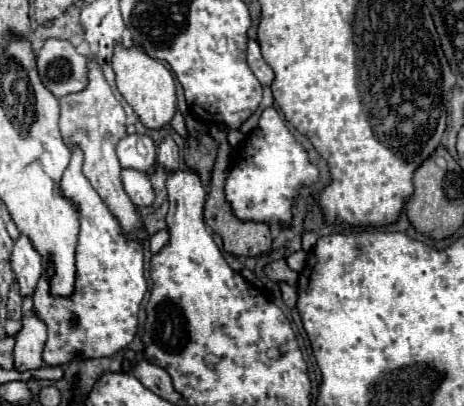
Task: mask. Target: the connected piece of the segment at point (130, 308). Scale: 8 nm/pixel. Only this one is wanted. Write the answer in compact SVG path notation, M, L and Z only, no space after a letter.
M73 149L71 163L61 179L63 195L67 195L67 199L71 199L79 207L81 215L75 293L71 295L71 299L59 299L49 293L51 267L47 267L33 293L35 313L47 323L49 329L49 337L43 349L43 361L53 367L73 361L75 353L81 353L81 357L85 359L93 359L107 357L125 349L137 335L137 315L147 293L143 271L143 243L139 239L127 239L119 221L101 201L87 177L81 173L81 165L83 153L79 149Z

